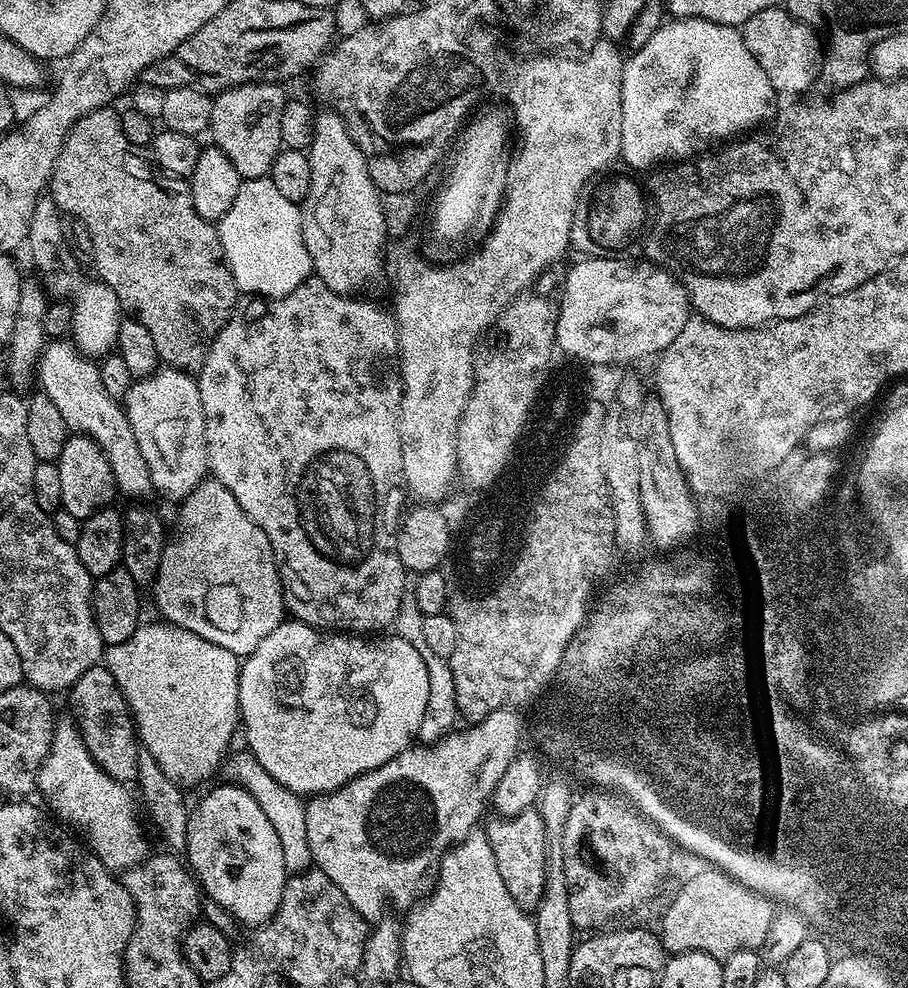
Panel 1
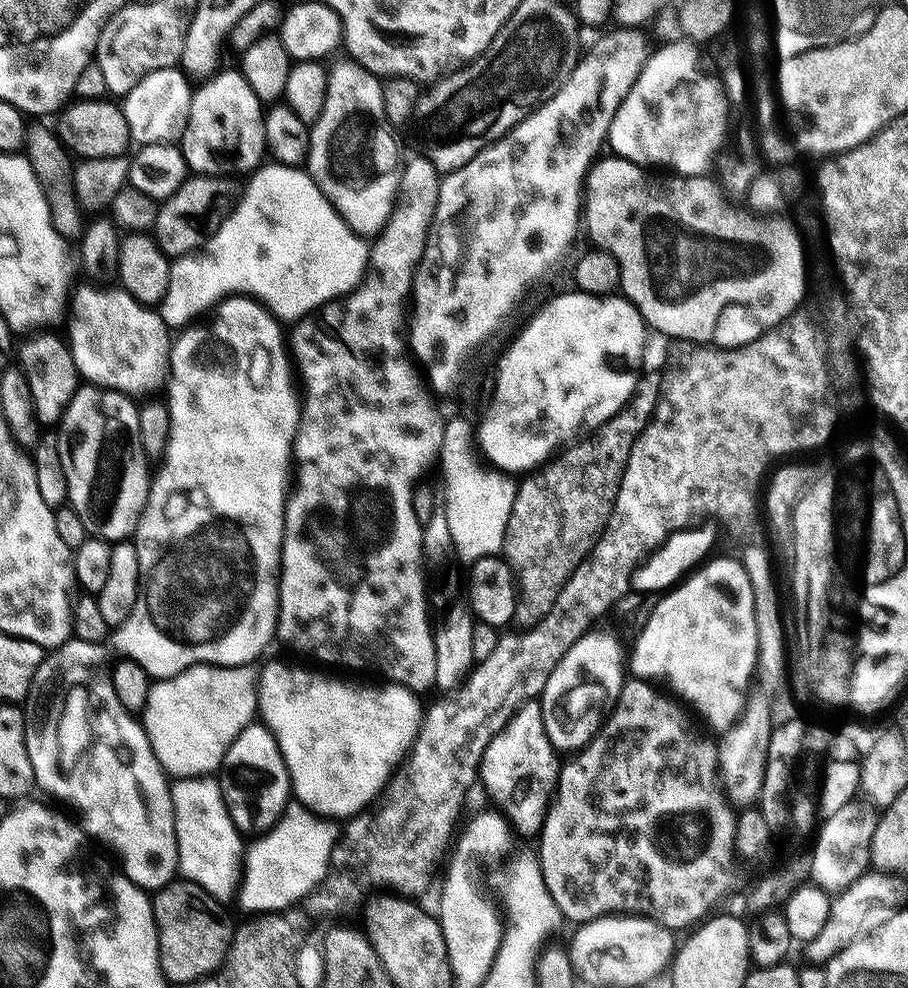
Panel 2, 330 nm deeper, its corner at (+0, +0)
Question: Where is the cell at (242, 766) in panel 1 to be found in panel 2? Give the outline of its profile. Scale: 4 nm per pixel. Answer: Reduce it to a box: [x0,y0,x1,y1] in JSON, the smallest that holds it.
[238,802,338,913]

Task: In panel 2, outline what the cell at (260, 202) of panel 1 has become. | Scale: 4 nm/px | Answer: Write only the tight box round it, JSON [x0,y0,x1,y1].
[203,162,366,322]

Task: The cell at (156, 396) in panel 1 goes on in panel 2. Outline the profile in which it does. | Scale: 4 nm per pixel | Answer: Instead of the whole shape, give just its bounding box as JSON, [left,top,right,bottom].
[66,286,170,398]

